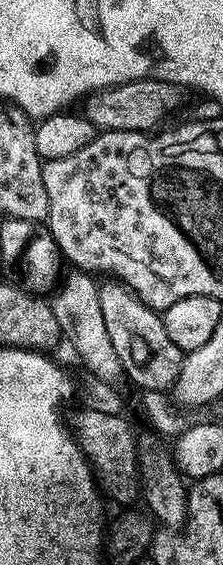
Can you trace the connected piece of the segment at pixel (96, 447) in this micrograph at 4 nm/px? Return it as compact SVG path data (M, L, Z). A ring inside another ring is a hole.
M83 407L69 417L69 425L73 436L78 441L81 451L87 456L91 465L91 472L97 478L97 484L104 494L107 493L115 501L120 501L121 506L130 506L134 497L141 493L141 470L139 458L141 448L135 442L135 429L126 421L126 416L106 414L102 411Z

